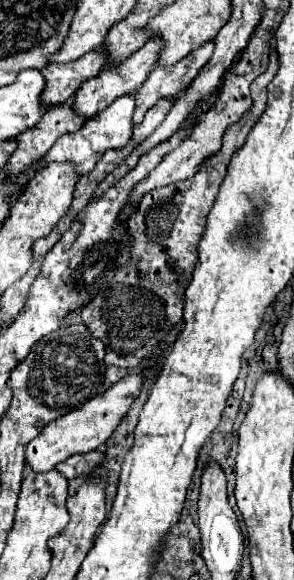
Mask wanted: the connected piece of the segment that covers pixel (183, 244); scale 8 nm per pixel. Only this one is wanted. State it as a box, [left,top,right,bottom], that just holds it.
[81,47,277,369]

